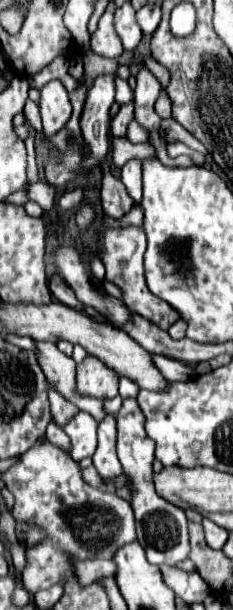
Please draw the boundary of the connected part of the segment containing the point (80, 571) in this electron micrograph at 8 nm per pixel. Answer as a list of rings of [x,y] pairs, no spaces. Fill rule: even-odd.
[[[87,559],[87,561],[75,561],[75,577],[81,587],[91,585],[99,577],[115,575],[115,563],[105,559]]]

